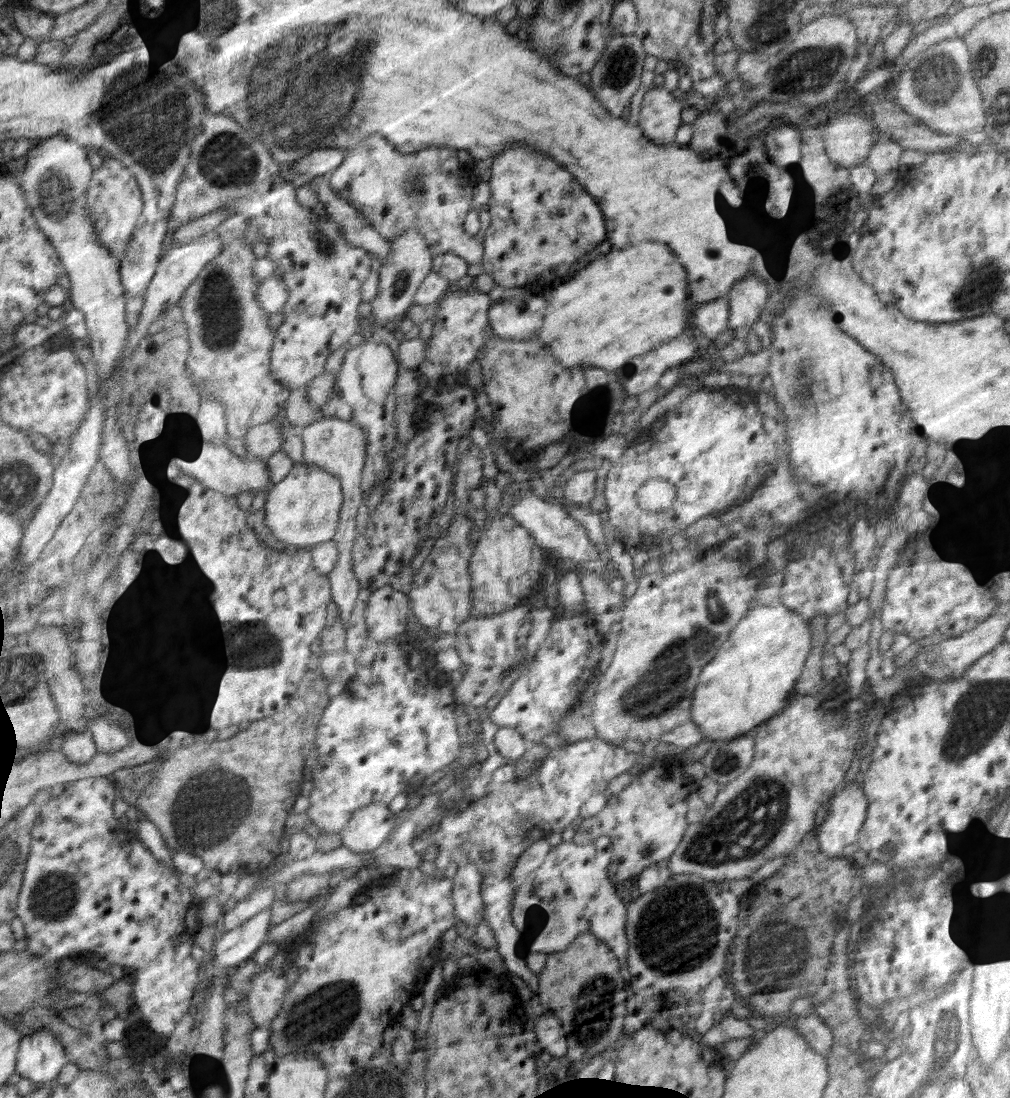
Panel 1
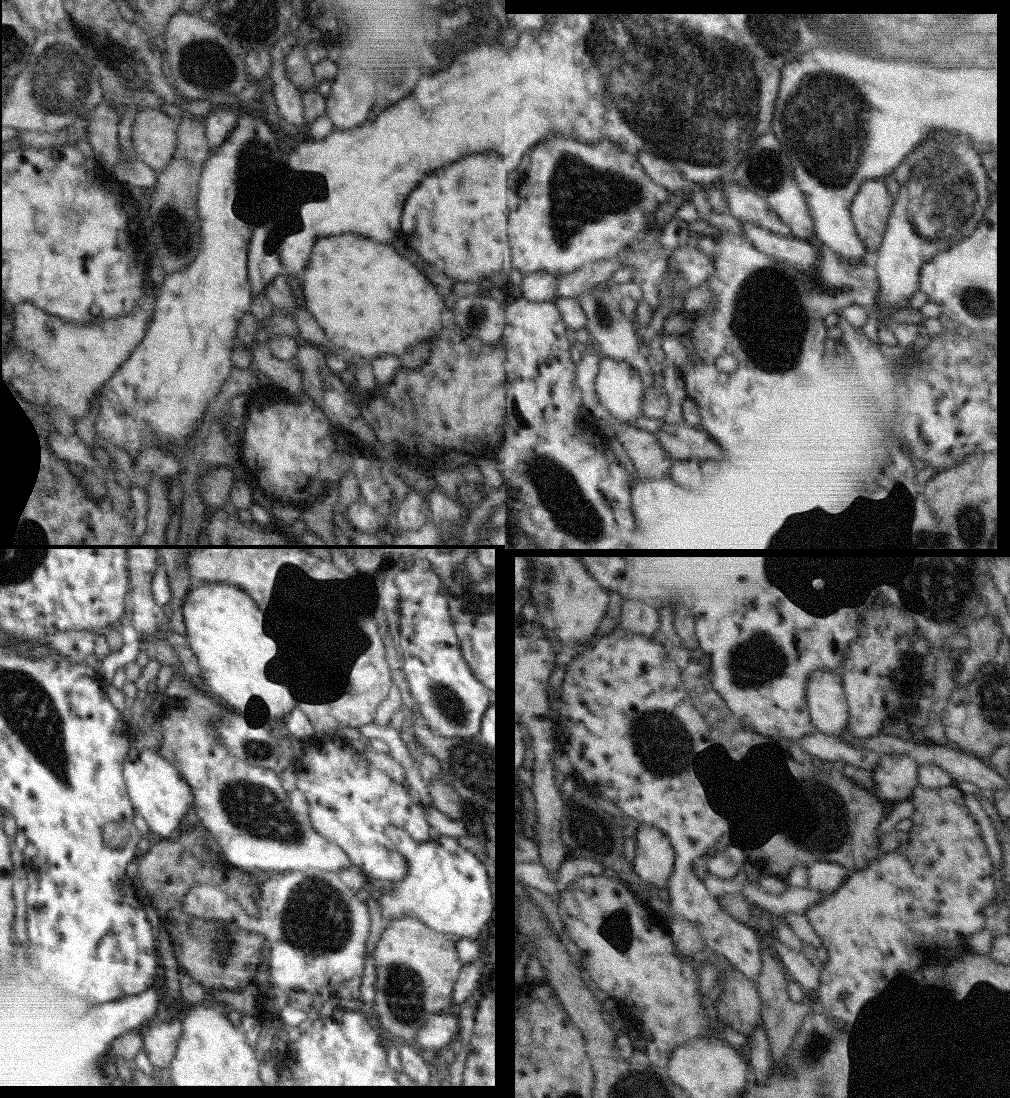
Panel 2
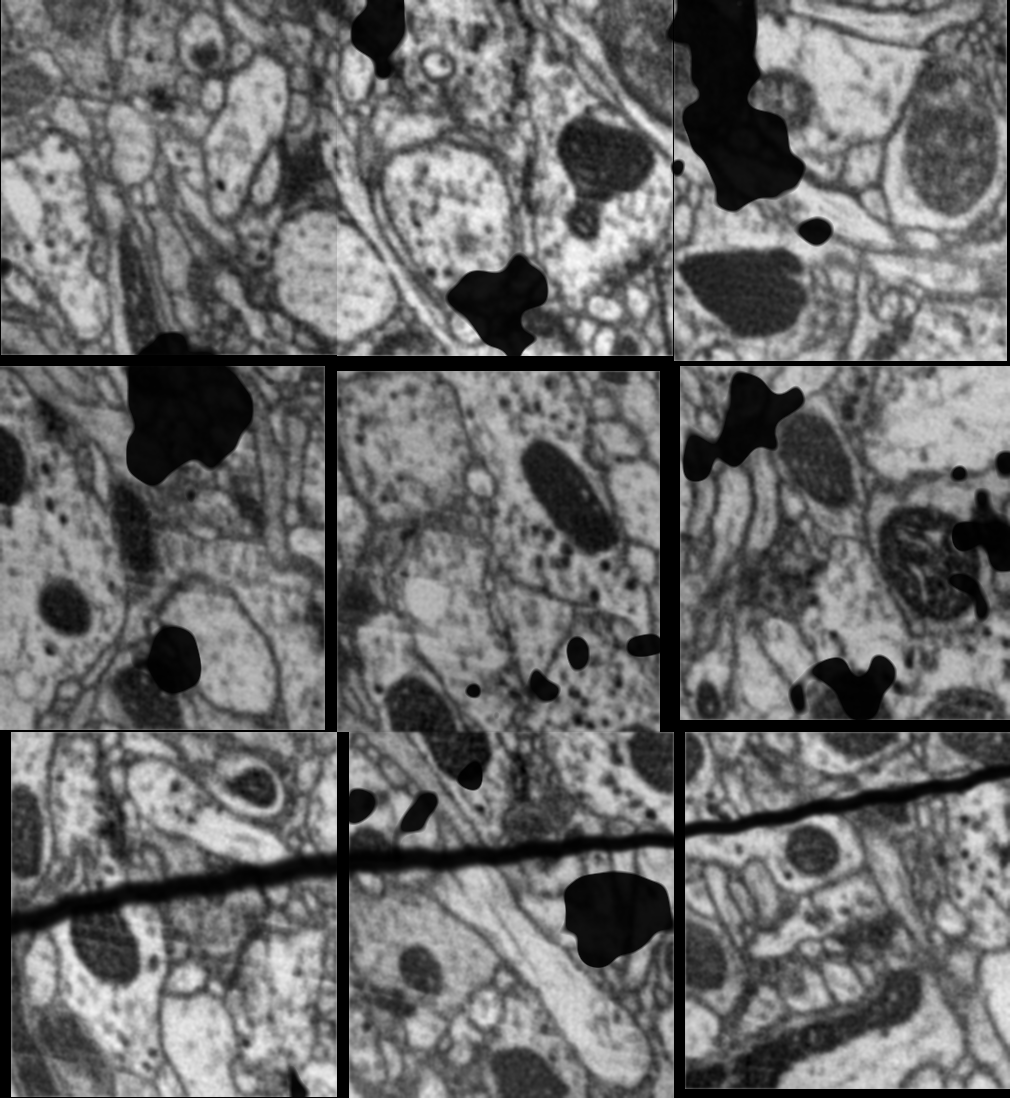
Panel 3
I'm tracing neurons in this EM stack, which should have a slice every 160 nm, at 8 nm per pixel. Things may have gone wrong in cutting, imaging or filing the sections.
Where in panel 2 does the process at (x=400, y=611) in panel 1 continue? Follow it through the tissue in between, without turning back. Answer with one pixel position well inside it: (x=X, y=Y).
(x=639, y=618)

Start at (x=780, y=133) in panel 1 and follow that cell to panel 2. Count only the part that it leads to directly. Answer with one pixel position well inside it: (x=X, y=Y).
(x=220, y=125)

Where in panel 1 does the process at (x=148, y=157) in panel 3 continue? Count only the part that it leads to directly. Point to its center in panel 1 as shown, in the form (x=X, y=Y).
(x=848, y=139)

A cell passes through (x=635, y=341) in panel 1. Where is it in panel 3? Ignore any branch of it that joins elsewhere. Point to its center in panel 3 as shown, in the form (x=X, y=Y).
(x=328, y=273)

